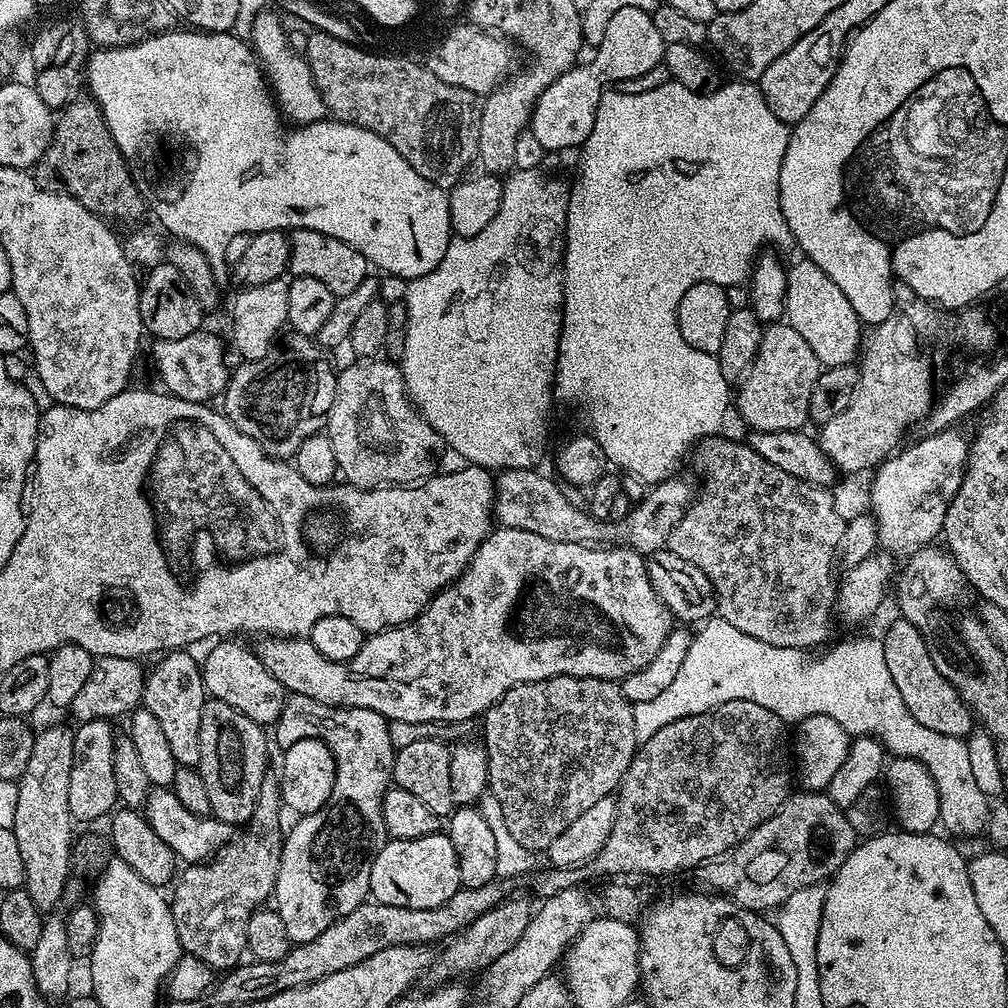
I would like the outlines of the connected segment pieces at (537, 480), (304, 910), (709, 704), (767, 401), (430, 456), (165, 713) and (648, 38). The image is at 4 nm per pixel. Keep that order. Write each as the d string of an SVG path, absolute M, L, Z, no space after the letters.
M506 468L495 477L496 502L494 516L503 527L530 530L542 534L550 542L619 546L633 548L641 554L659 552L667 545L670 534L686 514L694 499L694 488L684 480L669 478L647 489L644 499L633 503L626 518L599 520L587 507L575 504L554 481L536 468Z
M289 695L282 706L282 714L277 718L274 731L276 731L276 740L280 743L281 749L294 746L294 742L299 740L321 740L330 750L330 754L334 758L334 766L336 767L336 781L332 787L332 793L328 799L328 803L323 808L318 809L314 814L309 816L301 816L295 822L296 825L292 829L287 829L286 835L282 840L280 850L280 865L278 866L278 874L276 875L276 890L274 893L274 909L282 918L282 923L286 926L286 934L289 936L293 945L305 944L314 938L318 938L318 934L322 934L322 930L330 930L330 926L334 926L334 922L338 922L346 914L350 914L350 910L354 910L359 904L365 903L369 899L370 893L370 866L374 862L374 858L380 853L380 848L389 839L386 830L386 822L382 818L382 802L389 788L393 787L392 767L394 766L394 758L396 757L396 749L392 746L390 738L390 730L388 729L390 721L382 714L378 714L374 710L362 710L361 708L339 708L338 706L326 706L322 702L314 702L314 698L306 698L305 696Z
M719 614L713 615L711 618L703 621L701 628L704 629L702 629L700 633L697 631L695 635L693 635L690 650L686 653L686 659L682 661L682 666L678 670L678 675L674 678L674 682L670 682L670 686L666 686L666 690L662 690L662 694L653 698L653 700L633 705L635 732L641 741L652 738L652 736L654 736L660 728L669 725L670 722L674 722L676 719L686 718L688 715L698 715L706 711L714 710L716 707L722 706L723 703L733 702L735 699L745 699L749 702L758 702L759 705L766 706L767 710L772 710L778 718L785 722L792 722L792 720L793 722L799 722L806 718L810 718L811 715L829 715L830 718L834 718L834 721L838 722L839 726L845 728L850 737L875 736L893 757L905 756L906 758L914 758L918 762L922 762L922 766L926 766L926 770L930 770L930 778L934 778L934 782L940 791L941 802L939 823L942 825L942 828L944 824L945 830L943 829L943 831L945 833L953 832L953 834L948 834L956 837L972 836L975 832L983 833L985 831L990 811L990 800L989 797L984 796L981 790L978 790L977 783L974 782L973 770L970 767L969 755L967 753L965 741L958 736L938 734L938 730L926 730L926 726L919 724L910 714L910 710L906 710L906 706L902 702L902 694L898 694L898 686L894 686L894 678L890 678L890 669L886 667L884 645L879 639L871 640L870 637L864 636L861 640L844 640L837 646L837 648L830 649L825 656L818 657L813 664L803 664L803 662L800 661L800 656L802 656L801 649L770 646L770 642L758 642L758 638L750 638L750 634L742 634L742 630L734 630L734 626L730 626L730 622L723 620Z
M772 322L765 327L760 349L755 362L748 367L734 392L734 408L749 424L752 432L773 432L774 430L801 431L809 423L810 394L814 394L814 382L818 382L822 371L818 358L805 338L798 334L787 322Z
M356 358L336 378L334 402L328 411L326 435L334 442L334 458L339 475L356 488L381 486L415 486L437 471L436 455L442 441L404 391L404 376L399 367L387 358Z
M188 650L165 652L153 668L147 669L144 677L144 699L142 707L162 725L166 733L166 742L170 742L170 751L177 765L194 768L199 765L202 754L200 731L202 730L202 710L206 703L204 674L198 660Z
M622 7L610 18L602 42L596 46L594 58L586 64L580 62L564 71L539 96L538 102L532 108L529 131L546 152L581 147L594 128L598 102L601 101L603 92L602 84L622 84L625 80L641 77L665 61L664 51L667 51L667 48L647 9Z

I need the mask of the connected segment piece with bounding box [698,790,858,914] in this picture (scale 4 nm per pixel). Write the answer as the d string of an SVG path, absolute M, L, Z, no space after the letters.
M796 790L791 793L788 800L782 802L782 806L772 817L766 818L761 825L753 830L750 835L738 844L732 851L728 851L719 859L709 860L708 863L701 864L698 868L700 880L705 884L705 889L711 890L716 894L723 894L727 899L732 900L735 904L742 908L749 908L751 912L761 914L767 913L767 908L771 910L779 909L782 902L786 902L786 898L790 898L790 894L794 894L798 890L802 890L802 886L814 886L815 884L824 884L829 878L836 875L836 871L842 866L842 862L846 862L846 858L856 849L858 837L853 826L847 821L845 809L839 808L832 799L829 798L827 791L805 791Z

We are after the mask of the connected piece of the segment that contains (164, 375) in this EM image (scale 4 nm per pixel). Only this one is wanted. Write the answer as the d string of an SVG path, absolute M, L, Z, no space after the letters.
M201 330L177 340L156 340L152 348L152 364L160 375L163 391L195 404L212 402L228 386L230 367L224 361L224 344L212 332Z

